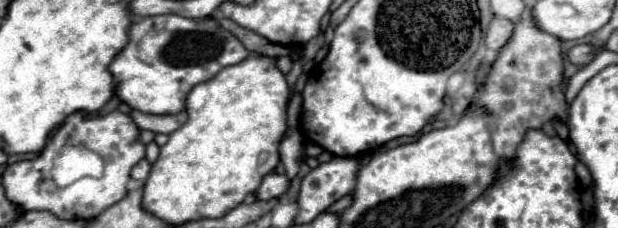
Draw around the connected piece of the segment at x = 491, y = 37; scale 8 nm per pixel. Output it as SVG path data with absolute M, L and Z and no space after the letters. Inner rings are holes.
M493 18L489 28L487 28L487 34L485 34L485 44L489 50L499 50L503 48L509 38L513 36L513 30L515 30L515 24L511 20L505 20L505 18Z

